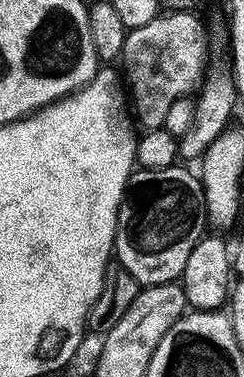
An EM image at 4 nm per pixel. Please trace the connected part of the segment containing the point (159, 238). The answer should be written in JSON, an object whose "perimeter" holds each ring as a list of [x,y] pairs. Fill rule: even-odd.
{"perimeter":[[[173,165],[168,170],[140,169],[132,174],[129,193],[119,209],[114,257],[143,288],[178,283],[193,248],[209,230],[203,183],[196,175],[194,178],[189,171],[179,169]]]}

